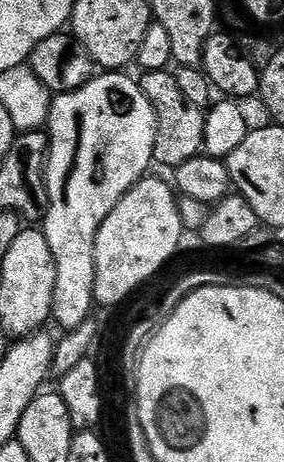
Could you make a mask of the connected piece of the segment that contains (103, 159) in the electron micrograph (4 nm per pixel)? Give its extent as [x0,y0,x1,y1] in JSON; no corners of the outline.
[41,71,157,330]

